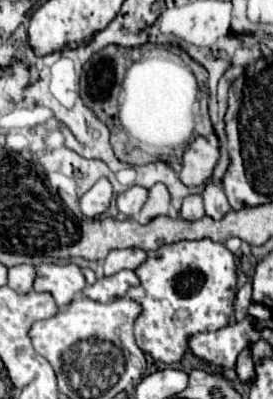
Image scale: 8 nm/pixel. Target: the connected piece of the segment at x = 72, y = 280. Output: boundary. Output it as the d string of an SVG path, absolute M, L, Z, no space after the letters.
M41 263L37 267L37 279L35 279L35 291L49 291L59 307L65 307L71 303L81 289L87 285L81 269L71 265L47 265Z

